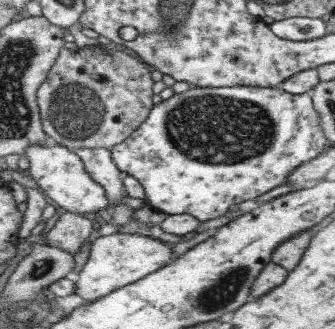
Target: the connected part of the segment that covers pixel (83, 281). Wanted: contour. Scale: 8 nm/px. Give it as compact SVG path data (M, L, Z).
M120 232L100 236L91 244L89 257L84 267L72 276L75 292L86 302L97 301L100 297L105 297L120 287L135 283L172 261L171 247L155 238Z

